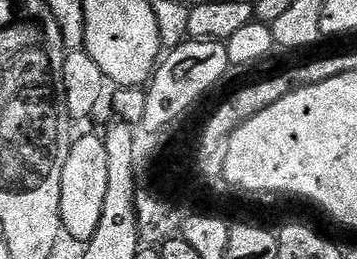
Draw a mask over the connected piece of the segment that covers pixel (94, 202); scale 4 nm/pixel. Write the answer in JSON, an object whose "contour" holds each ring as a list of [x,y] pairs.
{"contour":[[[89,133],[86,137],[78,136],[67,155],[67,163],[63,163],[63,183],[59,191],[59,211],[61,227],[66,234],[76,240],[87,243],[95,235],[99,227],[99,219],[103,215],[103,199],[107,199],[107,147],[104,136]]]}

